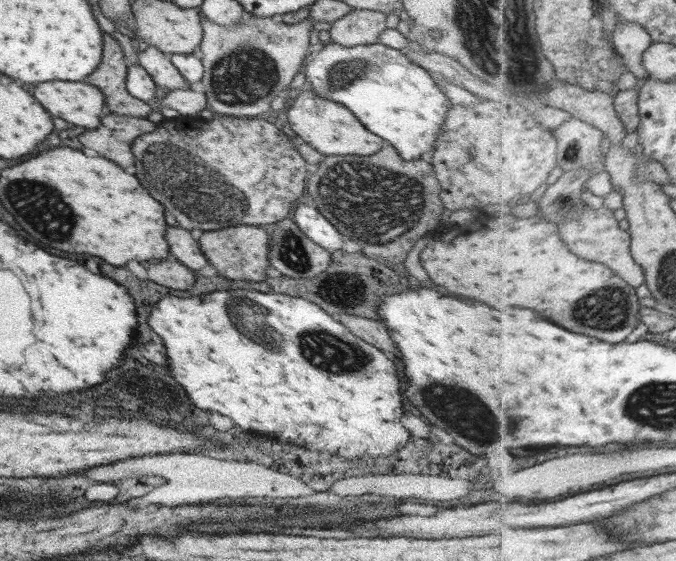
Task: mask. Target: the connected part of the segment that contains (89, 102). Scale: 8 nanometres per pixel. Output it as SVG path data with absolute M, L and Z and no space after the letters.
M85 80L80 82L46 82L46 84L38 84L34 88L34 98L52 114L52 116L60 116L66 122L72 122L76 126L82 126L85 129L98 128L101 123L100 112L104 110L105 96L103 92L86 84Z

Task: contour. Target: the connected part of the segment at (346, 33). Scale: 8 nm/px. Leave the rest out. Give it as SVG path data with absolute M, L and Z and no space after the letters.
M354 9L350 15L327 26L331 42L346 48L378 43L378 36L387 28L386 19L386 15L377 11Z

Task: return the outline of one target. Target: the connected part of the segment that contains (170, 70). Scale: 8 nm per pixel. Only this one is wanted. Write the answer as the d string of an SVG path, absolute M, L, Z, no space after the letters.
M140 46L137 64L148 71L157 86L170 91L189 88L186 79L173 65L170 56L170 53L164 53L155 46Z

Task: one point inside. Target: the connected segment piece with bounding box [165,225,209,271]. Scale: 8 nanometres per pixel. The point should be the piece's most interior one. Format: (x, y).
(183, 246)

